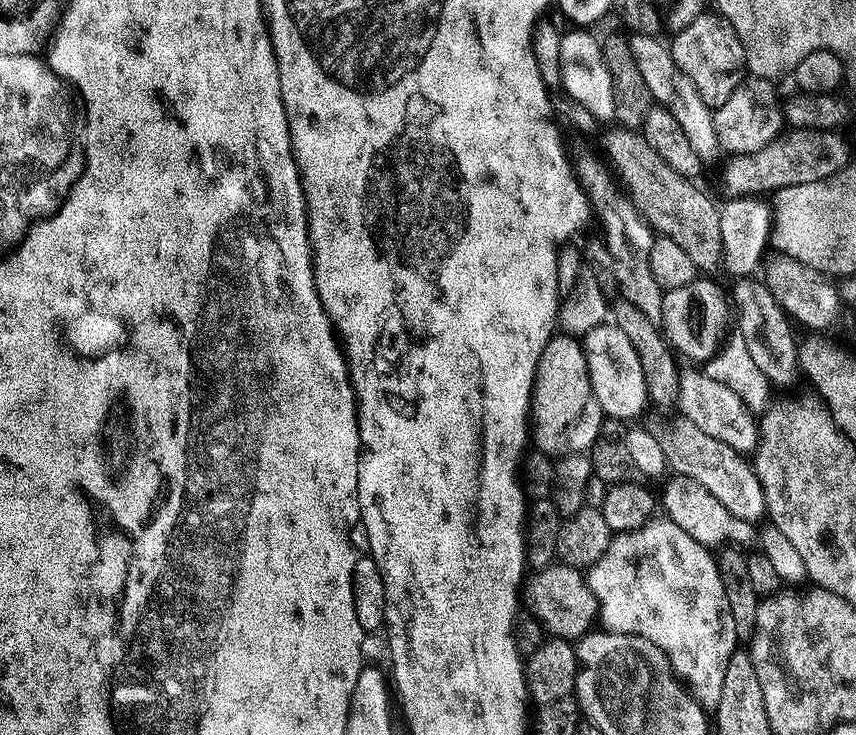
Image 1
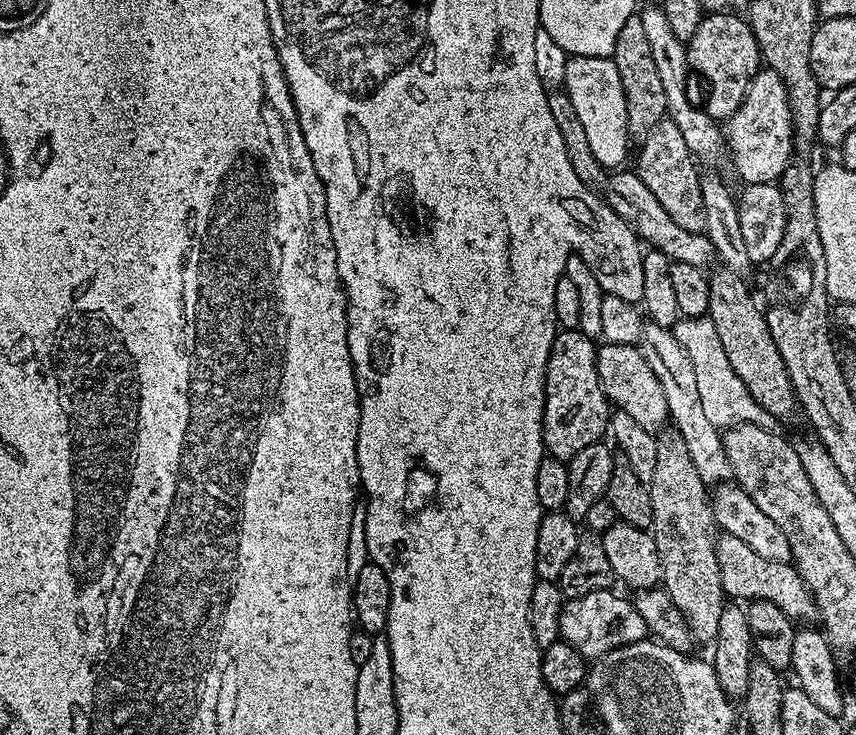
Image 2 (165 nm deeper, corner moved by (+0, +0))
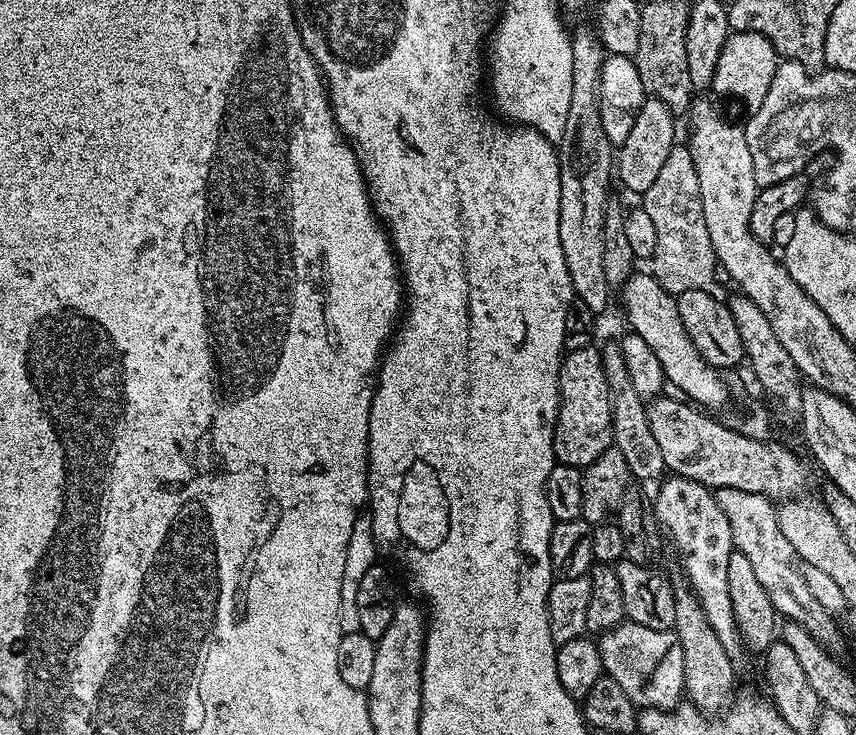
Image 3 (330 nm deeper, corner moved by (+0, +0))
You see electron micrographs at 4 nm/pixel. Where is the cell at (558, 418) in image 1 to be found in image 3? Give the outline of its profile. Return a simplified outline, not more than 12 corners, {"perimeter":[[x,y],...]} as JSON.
{"perimeter":[[600,348],[560,361],[552,449],[583,470],[613,447]]}

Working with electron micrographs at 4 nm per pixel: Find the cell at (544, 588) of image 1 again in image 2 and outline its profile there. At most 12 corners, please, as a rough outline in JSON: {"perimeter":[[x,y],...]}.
{"perimeter":[[612,588],[568,600],[560,639],[588,662],[648,635]]}

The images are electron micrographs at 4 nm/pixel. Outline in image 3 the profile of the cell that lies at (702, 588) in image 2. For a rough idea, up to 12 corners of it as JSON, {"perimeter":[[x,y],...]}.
{"perimeter":[[676,588],[687,697],[705,714],[734,700],[734,661],[697,597]]}

